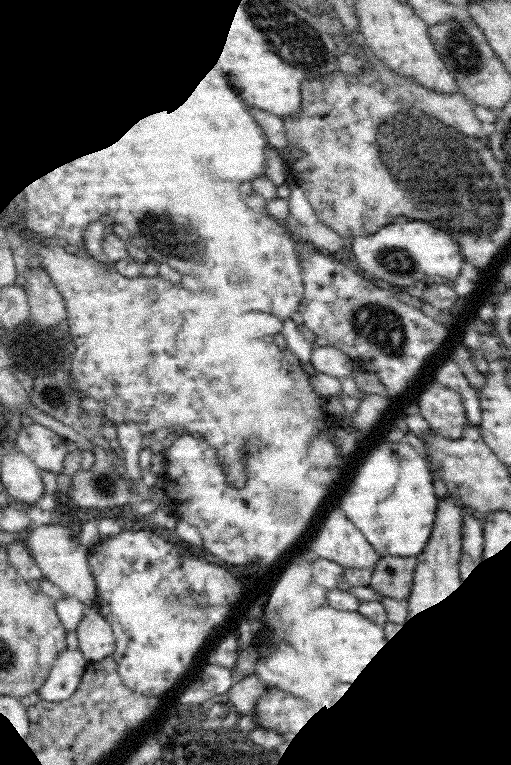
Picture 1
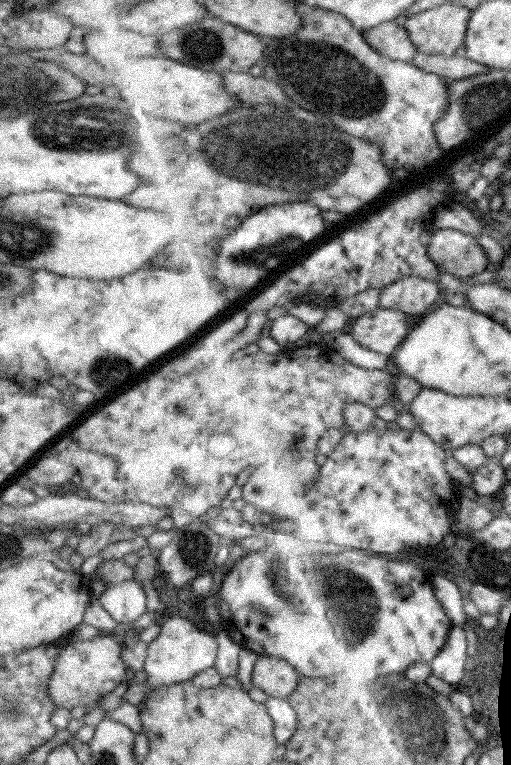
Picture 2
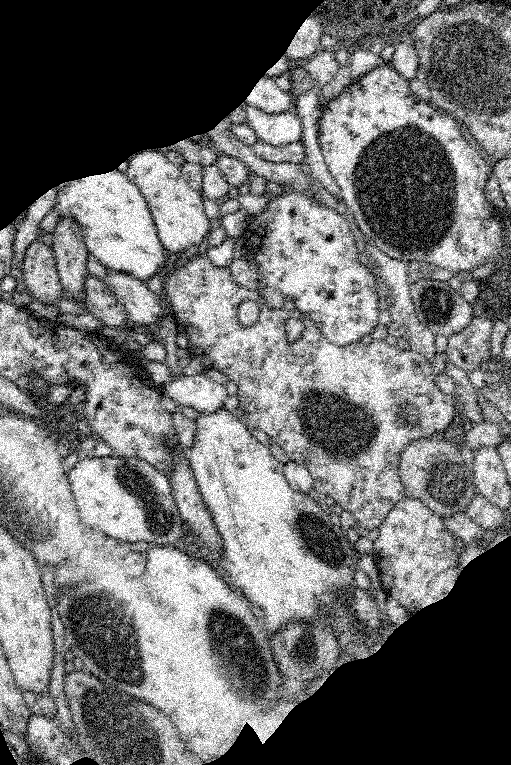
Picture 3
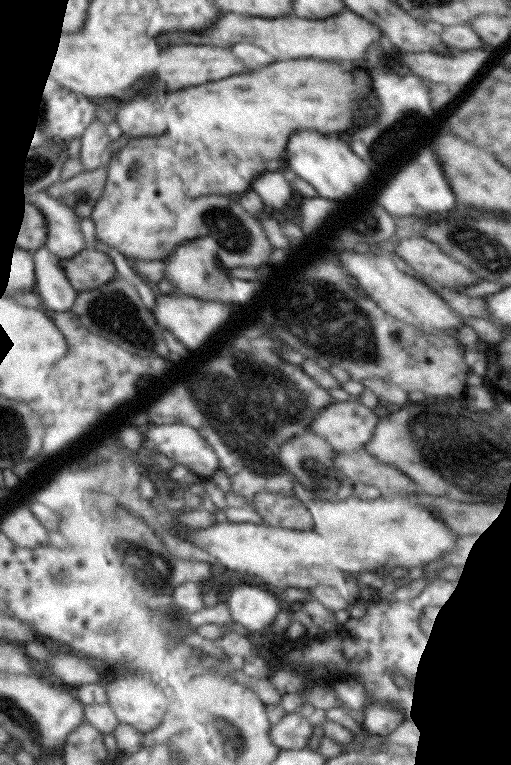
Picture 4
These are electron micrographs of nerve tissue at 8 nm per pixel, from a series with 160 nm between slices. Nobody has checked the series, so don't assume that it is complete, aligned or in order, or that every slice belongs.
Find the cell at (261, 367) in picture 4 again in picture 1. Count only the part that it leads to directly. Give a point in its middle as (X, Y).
(153, 354)

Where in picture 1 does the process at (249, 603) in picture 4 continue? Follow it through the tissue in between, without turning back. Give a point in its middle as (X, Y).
(21, 480)

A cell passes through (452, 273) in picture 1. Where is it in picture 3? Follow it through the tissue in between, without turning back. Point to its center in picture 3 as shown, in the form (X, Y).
(124, 497)

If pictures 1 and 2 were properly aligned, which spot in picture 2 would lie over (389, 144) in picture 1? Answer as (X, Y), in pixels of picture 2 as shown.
(193, 159)

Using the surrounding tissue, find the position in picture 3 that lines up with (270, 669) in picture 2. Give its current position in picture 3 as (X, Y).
(506, 195)

